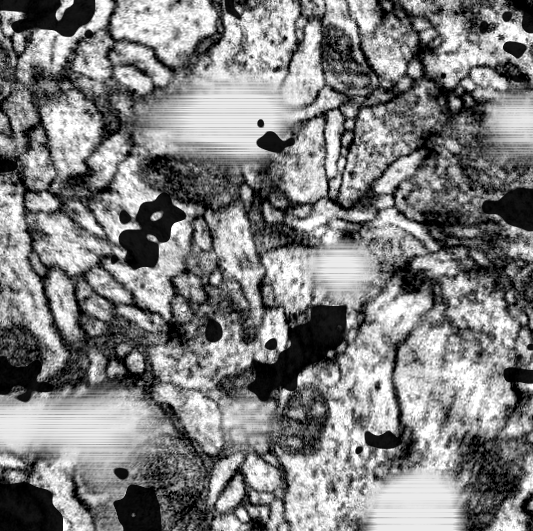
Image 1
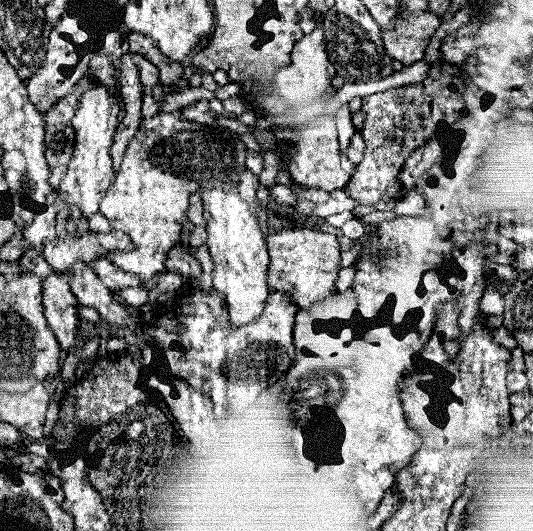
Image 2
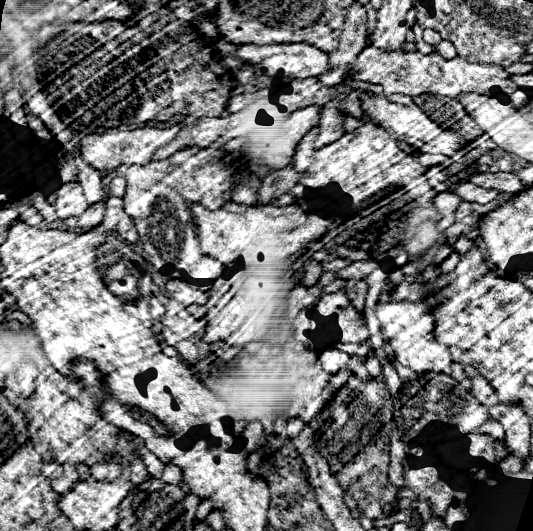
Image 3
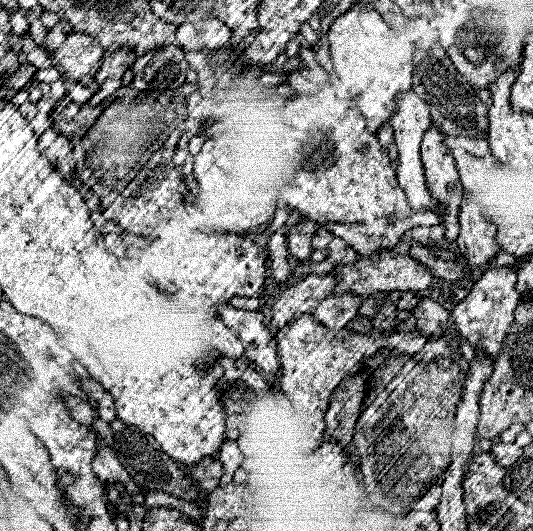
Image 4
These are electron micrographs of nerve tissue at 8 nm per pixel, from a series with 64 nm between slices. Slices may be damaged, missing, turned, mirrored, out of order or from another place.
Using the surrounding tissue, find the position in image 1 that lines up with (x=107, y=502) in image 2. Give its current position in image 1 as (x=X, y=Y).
(x=95, y=513)

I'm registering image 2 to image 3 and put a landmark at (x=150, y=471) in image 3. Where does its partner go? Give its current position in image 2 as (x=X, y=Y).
(x=495, y=324)

